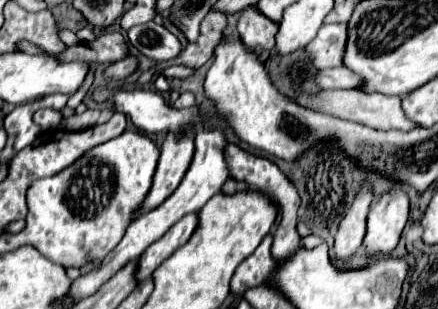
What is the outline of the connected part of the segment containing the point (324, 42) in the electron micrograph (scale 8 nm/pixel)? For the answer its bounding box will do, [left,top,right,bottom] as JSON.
[306,23,348,69]

